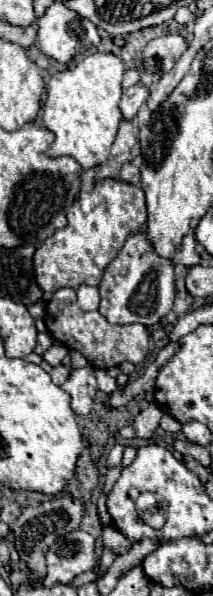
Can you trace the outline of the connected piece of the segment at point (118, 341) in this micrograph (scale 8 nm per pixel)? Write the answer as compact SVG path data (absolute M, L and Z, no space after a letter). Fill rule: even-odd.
M58 289L52 293L52 299L46 305L44 323L48 327L48 333L62 343L68 349L80 351L84 357L88 357L92 367L98 369L110 369L118 367L124 361L130 361L134 365L142 363L148 355L148 339L150 333L144 325L112 325L102 317L98 311L82 311L76 301L74 289Z

